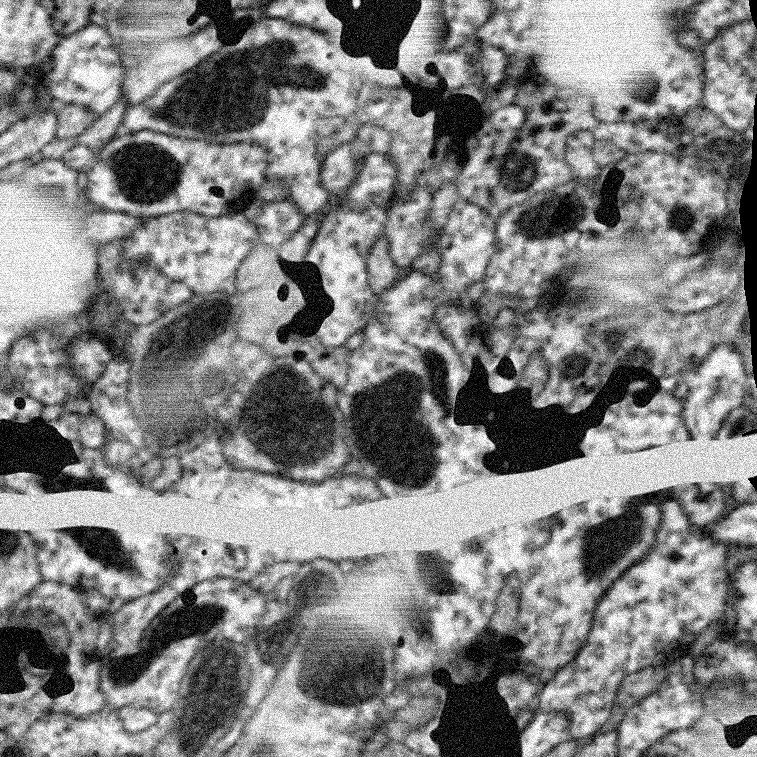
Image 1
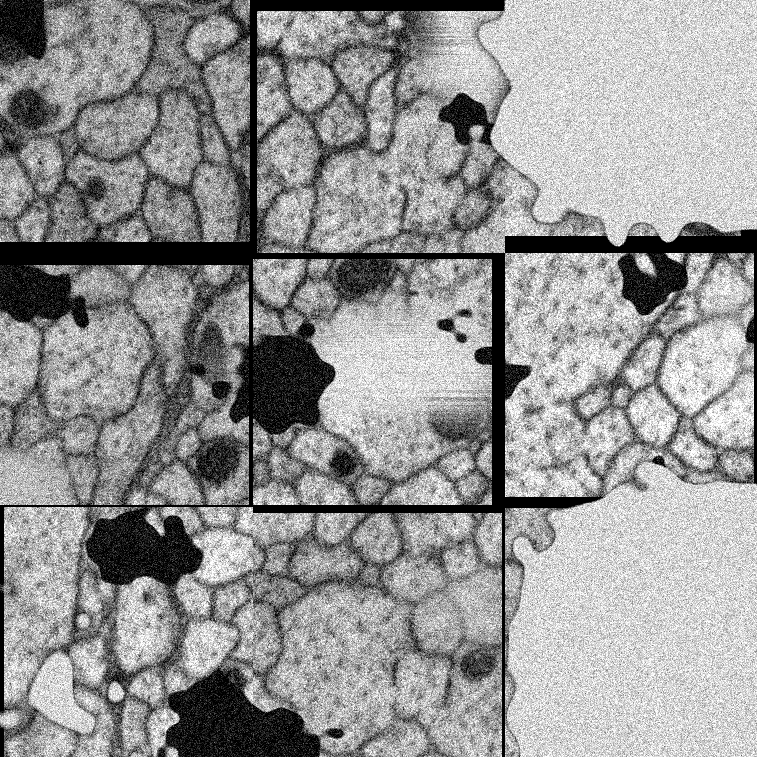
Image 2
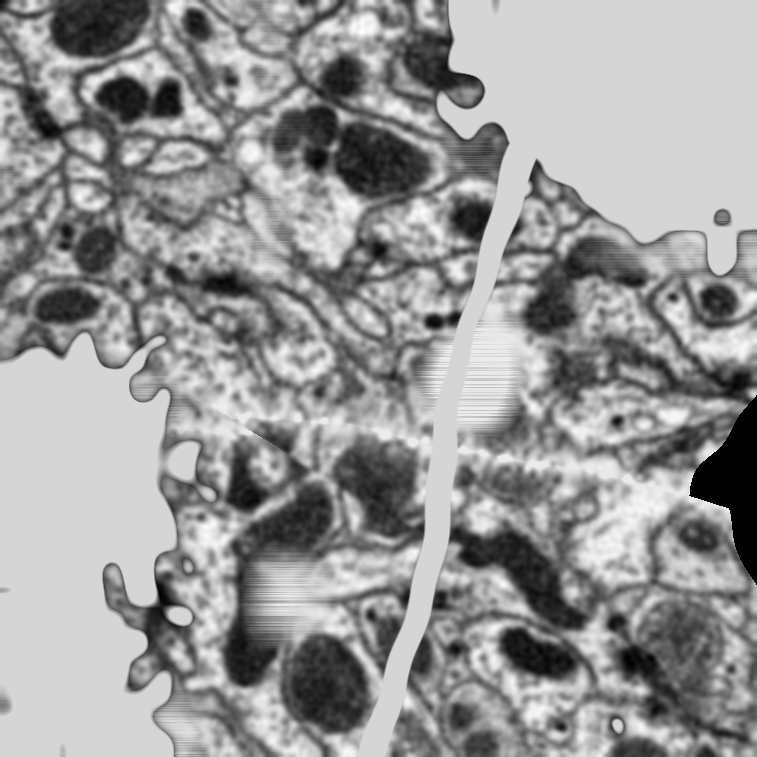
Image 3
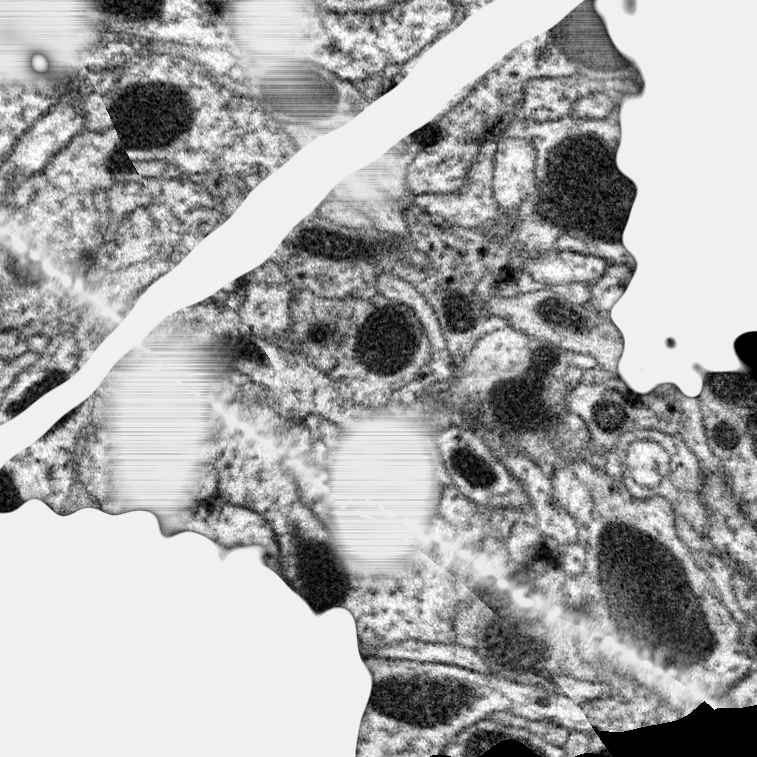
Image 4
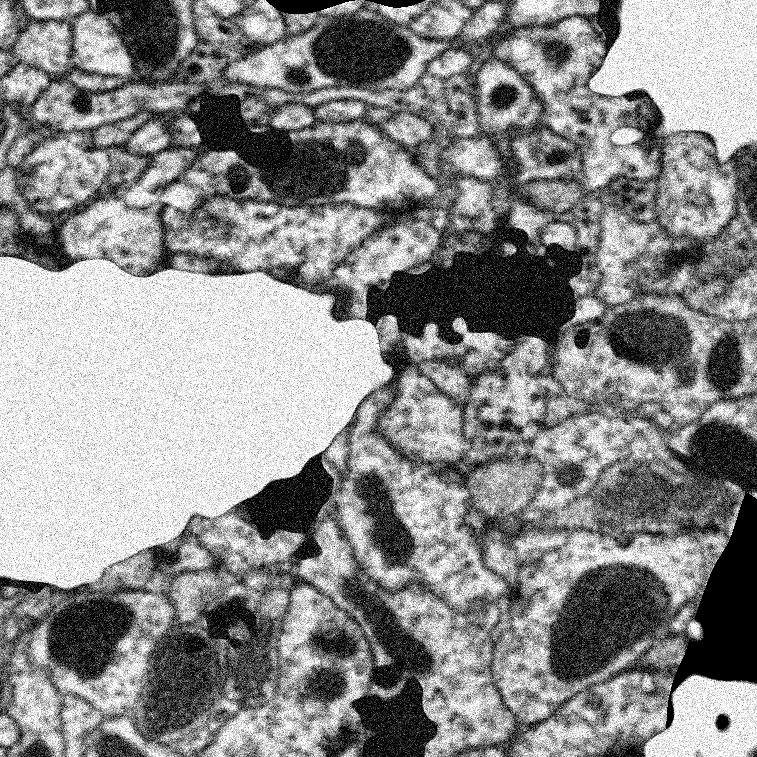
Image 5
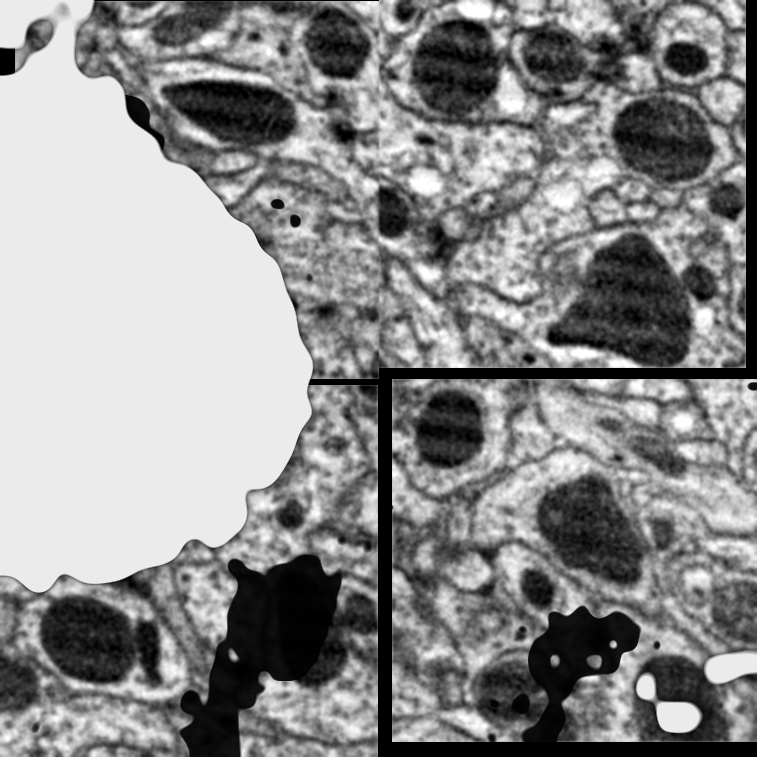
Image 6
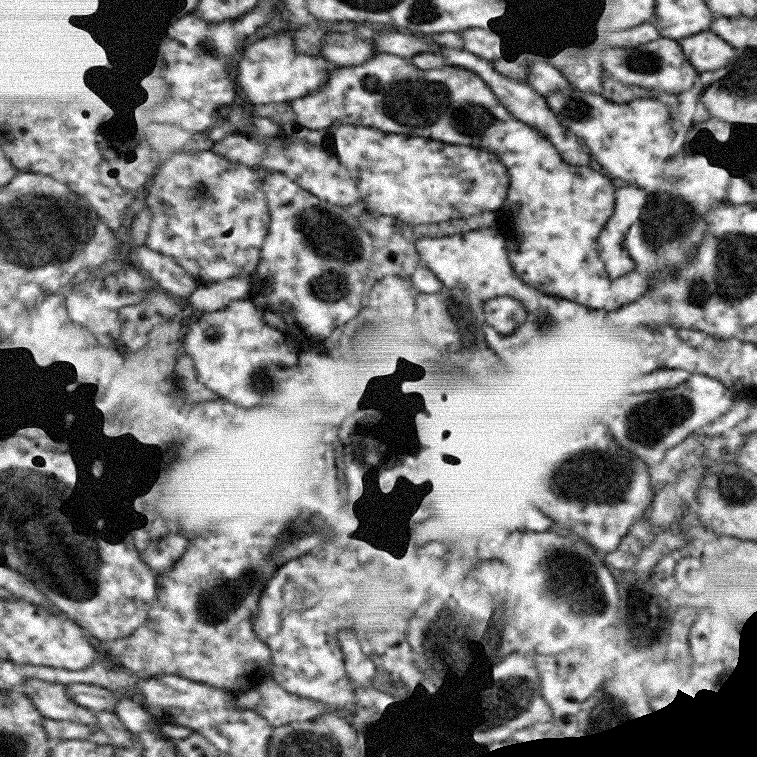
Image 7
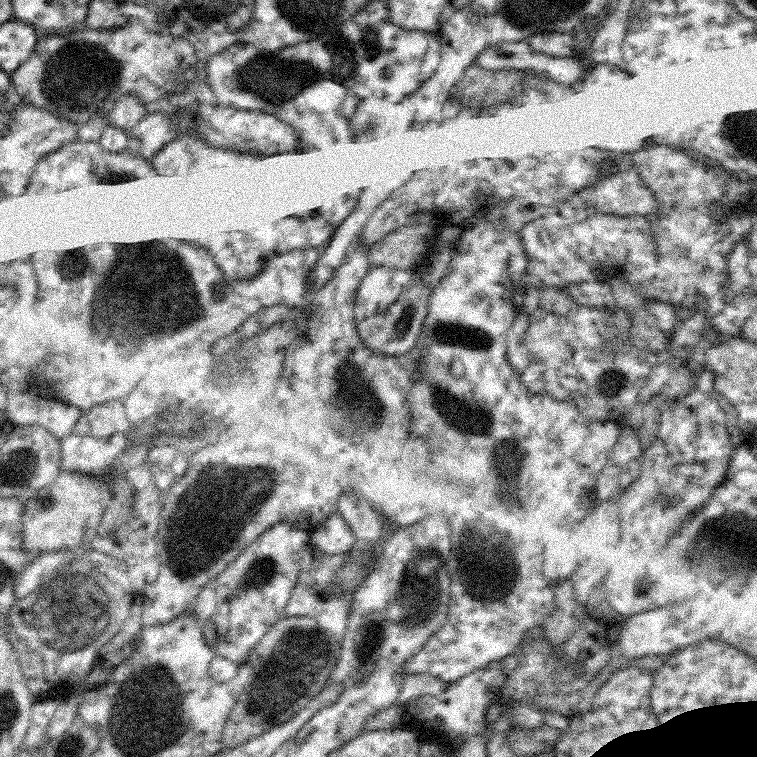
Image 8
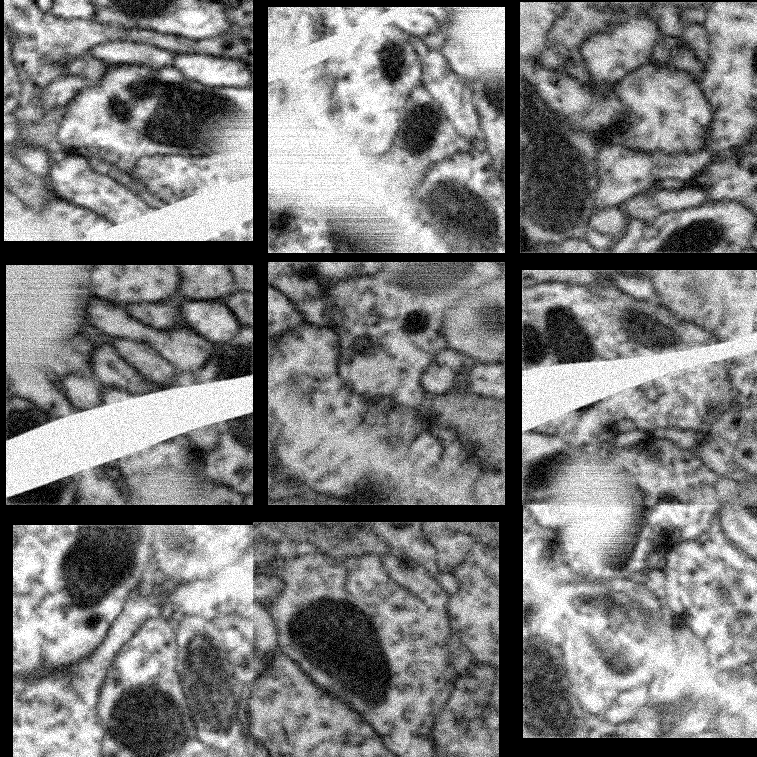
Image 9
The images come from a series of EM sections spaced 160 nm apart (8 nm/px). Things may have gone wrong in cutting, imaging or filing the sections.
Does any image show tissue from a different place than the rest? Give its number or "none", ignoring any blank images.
2

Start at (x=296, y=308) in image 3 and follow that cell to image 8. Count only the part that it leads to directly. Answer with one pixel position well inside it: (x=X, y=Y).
(x=378, y=289)

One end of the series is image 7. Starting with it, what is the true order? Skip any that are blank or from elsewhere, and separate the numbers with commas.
7, 5, 9, 1, 3, 8, 6, 4

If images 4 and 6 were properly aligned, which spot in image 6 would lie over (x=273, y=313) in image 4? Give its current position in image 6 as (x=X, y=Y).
(x=317, y=405)

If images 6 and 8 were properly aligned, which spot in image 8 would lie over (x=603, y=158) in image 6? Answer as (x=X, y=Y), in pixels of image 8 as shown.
(x=144, y=91)

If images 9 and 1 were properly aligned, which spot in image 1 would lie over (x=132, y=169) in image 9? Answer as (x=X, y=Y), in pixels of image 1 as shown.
(x=291, y=150)

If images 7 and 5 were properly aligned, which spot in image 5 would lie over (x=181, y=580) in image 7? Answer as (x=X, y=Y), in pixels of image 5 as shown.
(x=464, y=653)

